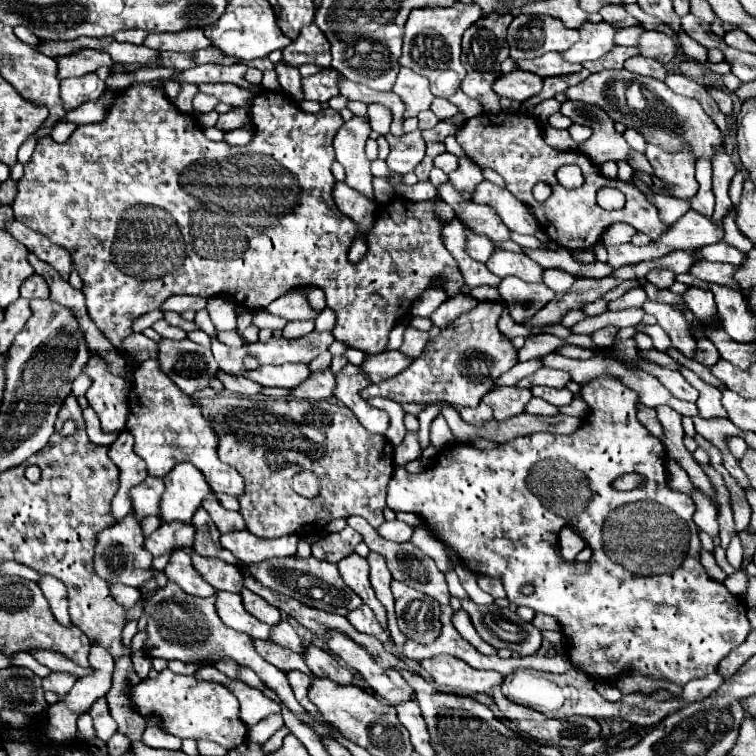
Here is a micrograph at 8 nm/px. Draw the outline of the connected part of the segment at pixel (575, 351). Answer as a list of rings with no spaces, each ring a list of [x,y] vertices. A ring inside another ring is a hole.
[[[576,345],[560,347],[556,353],[566,355],[566,357],[574,357],[574,359],[590,359],[590,357],[594,357],[594,351],[590,351],[590,349],[582,349],[582,347],[576,347]]]

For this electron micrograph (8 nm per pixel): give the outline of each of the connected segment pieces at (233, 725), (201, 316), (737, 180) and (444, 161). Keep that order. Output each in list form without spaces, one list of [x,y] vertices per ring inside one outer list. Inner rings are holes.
[[[164,669],[156,679],[144,679],[134,685],[131,700],[140,715],[160,717],[166,725],[166,731],[180,739],[208,739],[226,749],[234,749],[246,741],[248,727],[240,721],[238,701],[224,685],[196,681],[192,675],[184,677]]]
[[[206,309],[196,311],[196,325],[198,325],[202,331],[206,331],[208,335],[212,335],[212,333],[216,331],[214,325],[212,325],[212,321],[210,321],[210,317],[208,317],[208,311],[206,311]]]
[[[740,171],[740,173],[736,173],[736,177],[732,179],[732,185],[730,185],[730,197],[732,197],[734,205],[736,205],[736,203],[738,203],[738,199],[740,199],[740,193],[742,193],[742,183],[744,183],[744,179],[746,179],[746,171]]]
[[[446,151],[446,153],[442,153],[442,155],[438,155],[438,157],[434,159],[434,165],[448,175],[448,173],[452,173],[452,169],[456,169],[456,161],[458,161],[458,157]]]

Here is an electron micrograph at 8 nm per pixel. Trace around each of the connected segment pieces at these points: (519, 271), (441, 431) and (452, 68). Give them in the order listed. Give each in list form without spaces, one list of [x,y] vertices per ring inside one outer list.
[[[494,251],[492,257],[486,261],[486,267],[498,277],[514,275],[524,281],[542,281],[544,271],[524,253],[510,253],[510,251]]]
[[[438,415],[438,417],[432,421],[432,425],[430,425],[430,443],[432,443],[432,447],[436,447],[436,449],[440,451],[440,449],[444,449],[446,445],[450,445],[452,441],[454,441],[452,431],[448,429],[444,417]]]
[[[456,1],[456,5],[450,7],[426,7],[426,9],[414,9],[410,13],[410,19],[406,23],[404,33],[404,47],[400,65],[412,69],[414,73],[420,73],[422,77],[428,77],[430,91],[434,97],[448,99],[454,95],[466,75],[464,65],[460,63],[460,41],[464,31],[480,19],[480,7],[478,5],[464,5]]]

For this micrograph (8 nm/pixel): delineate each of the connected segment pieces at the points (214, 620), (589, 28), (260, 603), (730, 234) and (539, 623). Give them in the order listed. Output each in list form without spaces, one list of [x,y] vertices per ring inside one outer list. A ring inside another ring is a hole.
[[[168,581],[166,587],[158,589],[146,603],[144,611],[148,615],[148,627],[146,627],[146,641],[144,641],[144,653],[148,653],[150,657],[162,657],[166,661],[182,661],[182,663],[218,663],[222,659],[232,659],[238,665],[250,667],[252,671],[256,671],[256,675],[270,687],[274,689],[280,699],[284,701],[284,705],[290,707],[290,711],[302,719],[306,715],[306,711],[300,707],[300,703],[294,699],[294,693],[288,685],[288,677],[276,669],[274,665],[270,665],[264,661],[262,657],[255,651],[252,645],[252,639],[246,633],[238,633],[234,629],[228,629],[218,613],[216,613],[216,597],[208,597],[208,599],[200,599],[200,597],[192,597],[188,593],[184,593],[176,583]]]
[[[606,22],[586,23],[578,31],[582,39],[572,49],[564,51],[564,59],[570,63],[584,63],[600,59],[604,53],[608,53],[615,46],[614,37],[618,28]]]
[[[242,589],[240,595],[242,595],[244,609],[248,609],[248,613],[252,613],[256,619],[260,619],[268,625],[276,625],[276,621],[280,621],[280,611],[276,607],[272,607],[270,603],[266,603],[262,597],[254,595],[248,589]]]
[[[732,209],[732,211],[728,213],[728,217],[724,219],[724,241],[726,241],[728,245],[736,247],[736,249],[742,251],[742,253],[748,253],[748,251],[752,249],[750,239],[746,239],[746,237],[738,231],[738,227],[736,227],[736,223],[734,223],[734,209]]]
[[[538,613],[536,617],[534,617],[534,627],[538,627],[540,631],[544,631],[544,629],[550,629],[550,631],[560,631],[560,625],[556,623],[556,619],[554,617],[550,617],[550,615],[544,615],[544,613]]]

